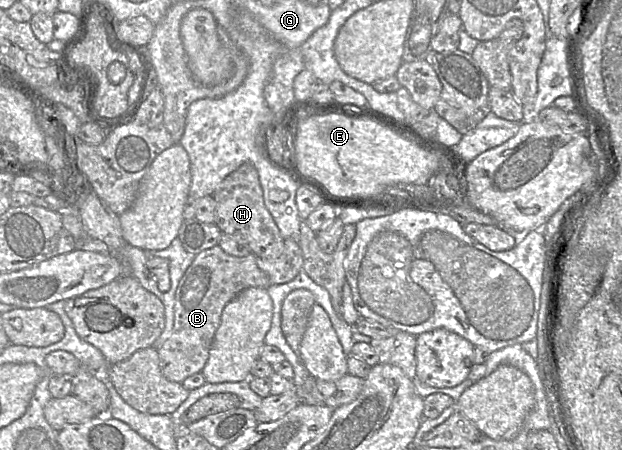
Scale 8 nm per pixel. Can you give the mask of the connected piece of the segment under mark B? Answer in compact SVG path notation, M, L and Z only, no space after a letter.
M217 245L197 254L176 290L172 335L158 350L164 377L172 382L183 383L188 377L202 372L226 304L247 288L267 289L269 286L271 281L257 266L253 253L235 257L226 254Z

